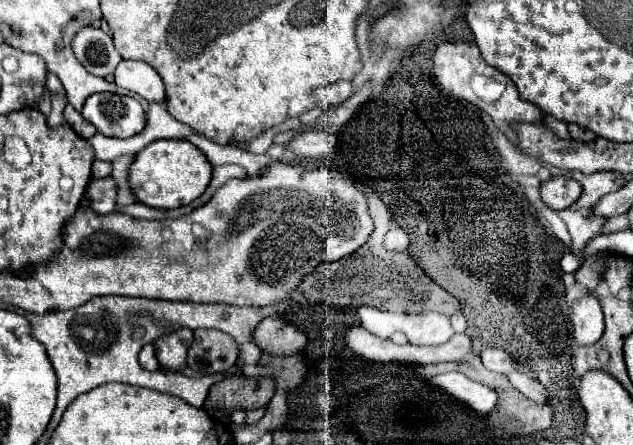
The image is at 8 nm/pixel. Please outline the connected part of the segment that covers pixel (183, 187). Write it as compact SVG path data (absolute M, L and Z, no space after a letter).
M162 139L134 155L128 169L128 183L136 201L154 209L176 209L200 197L210 183L210 175L212 167L198 147L184 139Z

